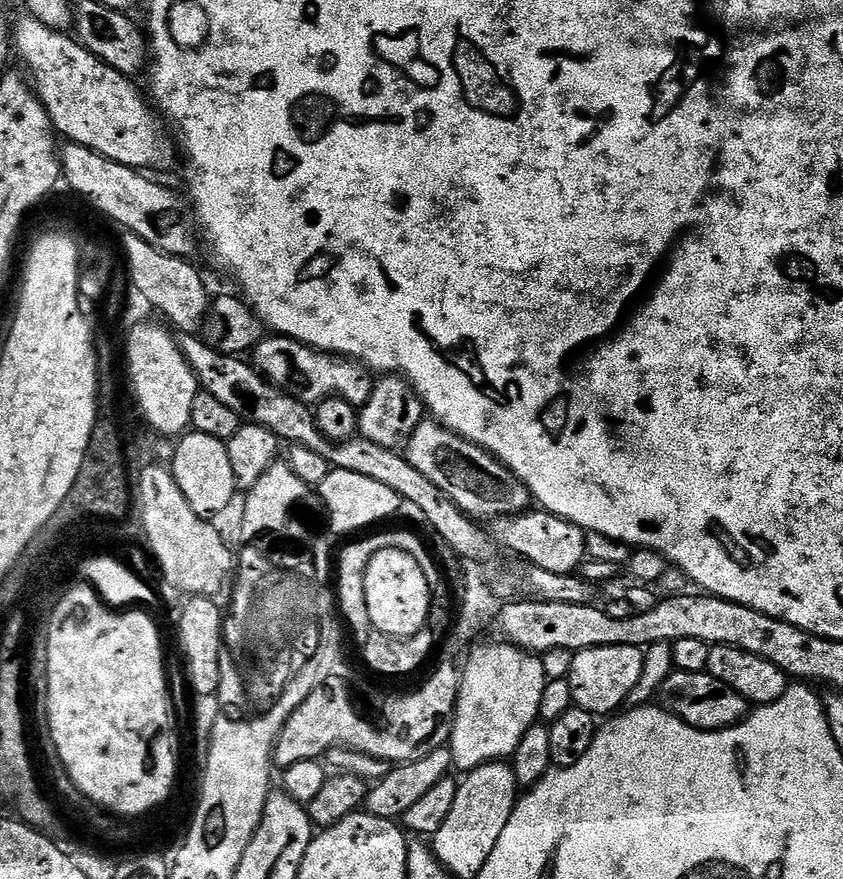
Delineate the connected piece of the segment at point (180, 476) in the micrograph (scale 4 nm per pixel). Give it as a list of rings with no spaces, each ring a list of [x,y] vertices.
[[[189,430],[175,441],[175,449],[170,471],[178,482],[178,490],[182,490],[186,496],[190,510],[205,518],[216,518],[212,516],[226,511],[231,506],[232,499],[238,496],[227,443],[218,438],[210,438],[210,434]]]

